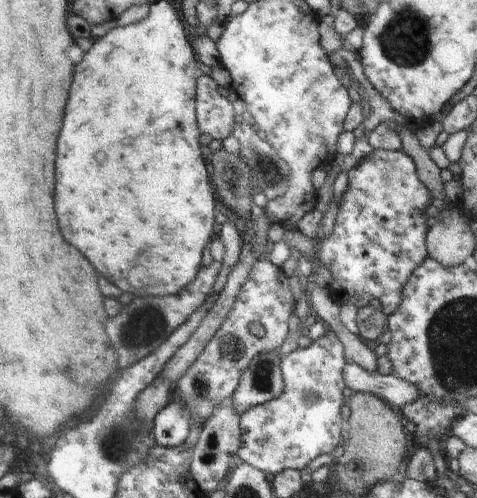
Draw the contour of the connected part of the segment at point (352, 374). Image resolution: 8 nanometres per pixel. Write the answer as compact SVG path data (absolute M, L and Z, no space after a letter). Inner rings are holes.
M347 363L343 371L344 380L348 388L363 393L379 396L380 399L388 401L392 408L412 404L419 397L419 390L415 384L400 380L392 373L383 375L376 371L362 368L356 363Z

